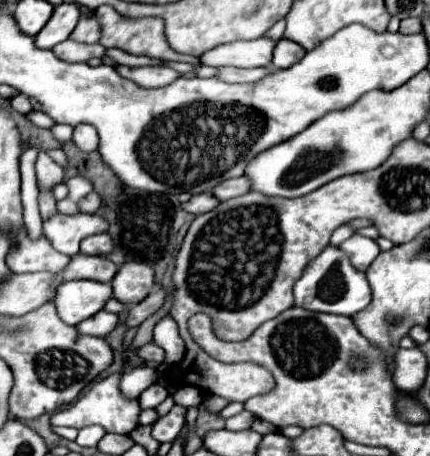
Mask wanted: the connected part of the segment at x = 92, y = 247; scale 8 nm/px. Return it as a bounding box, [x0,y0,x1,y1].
[81,234,113,254]

